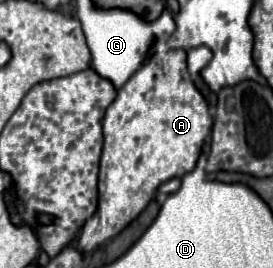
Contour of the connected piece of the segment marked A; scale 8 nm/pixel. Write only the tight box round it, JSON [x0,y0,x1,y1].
[80,50,212,252]

